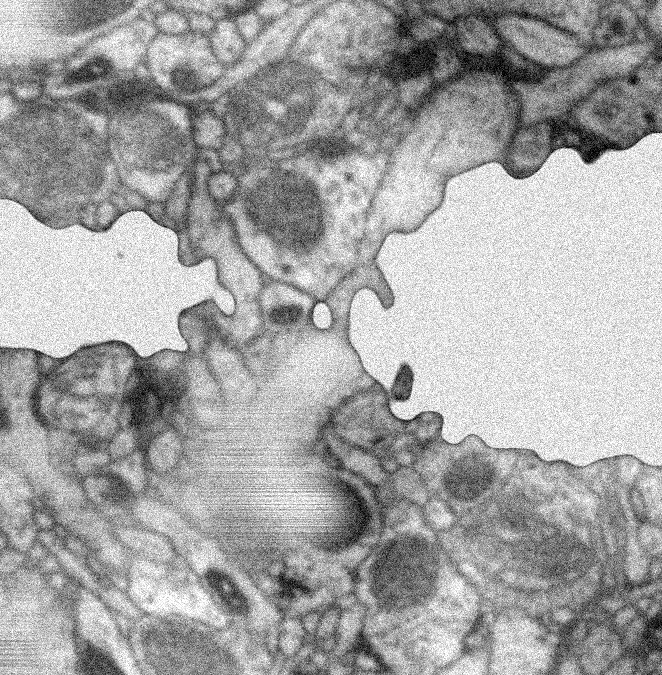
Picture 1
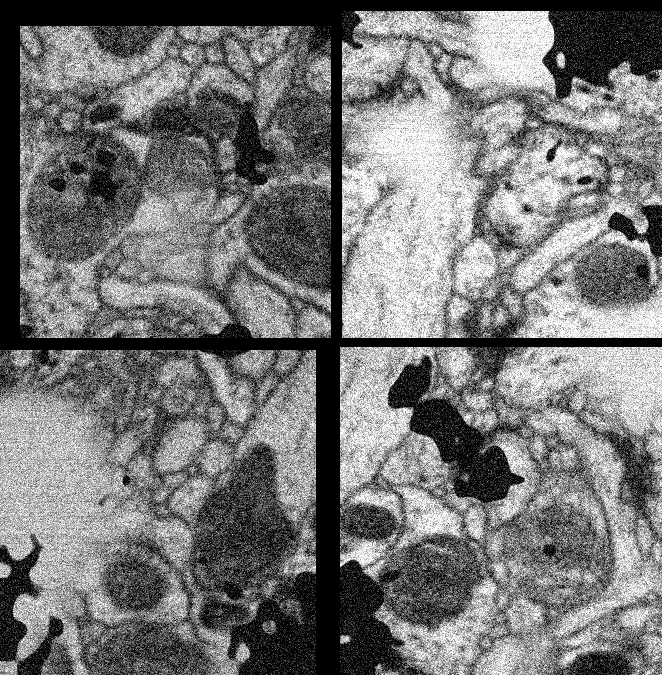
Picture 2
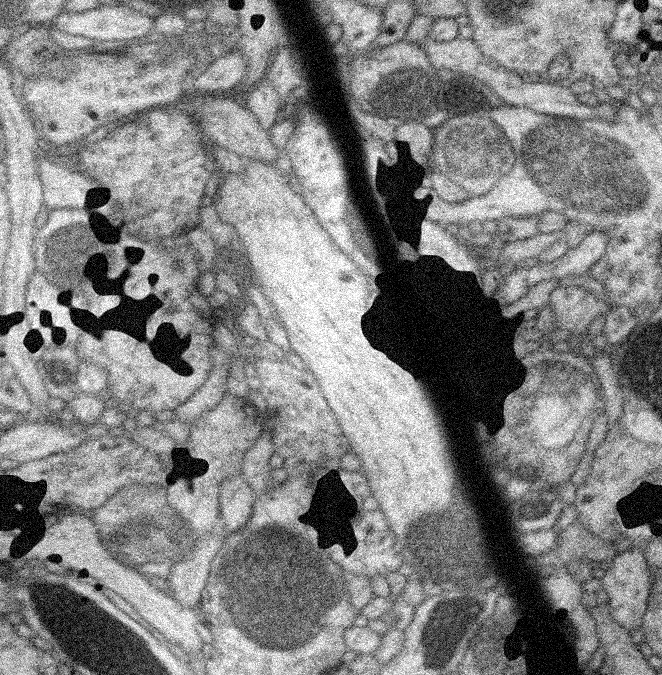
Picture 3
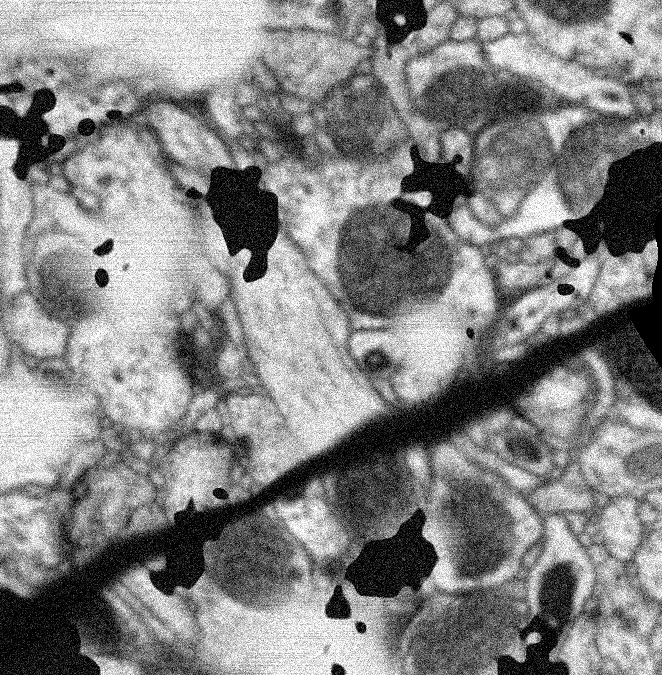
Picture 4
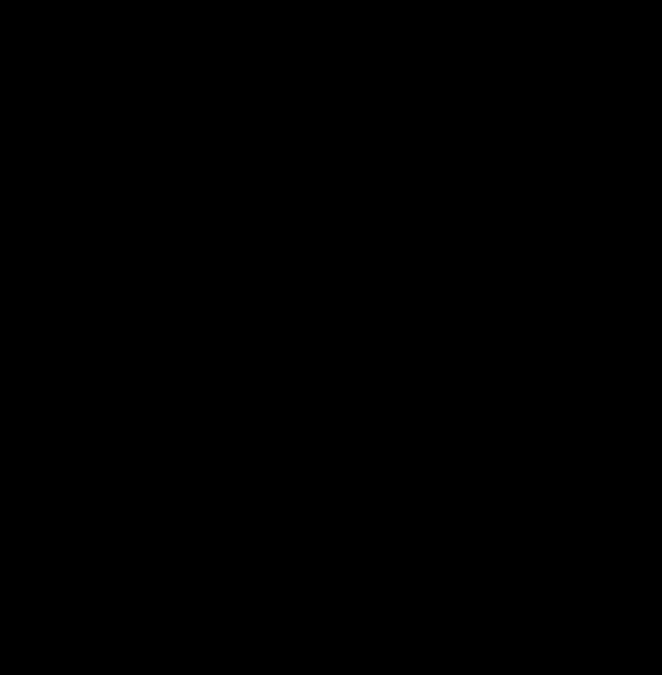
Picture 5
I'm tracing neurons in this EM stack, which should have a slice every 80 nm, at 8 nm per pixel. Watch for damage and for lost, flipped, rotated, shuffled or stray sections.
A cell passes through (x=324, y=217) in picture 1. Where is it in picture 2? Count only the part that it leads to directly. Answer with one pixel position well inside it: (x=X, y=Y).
(x=299, y=229)

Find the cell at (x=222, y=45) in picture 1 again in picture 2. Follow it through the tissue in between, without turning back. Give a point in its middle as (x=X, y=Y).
(x=236, y=58)

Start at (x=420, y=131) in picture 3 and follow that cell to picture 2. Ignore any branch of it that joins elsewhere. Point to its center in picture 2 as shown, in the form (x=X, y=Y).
(x=225, y=159)

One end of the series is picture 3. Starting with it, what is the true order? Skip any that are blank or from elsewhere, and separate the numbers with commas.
3, 4, 2, 1

